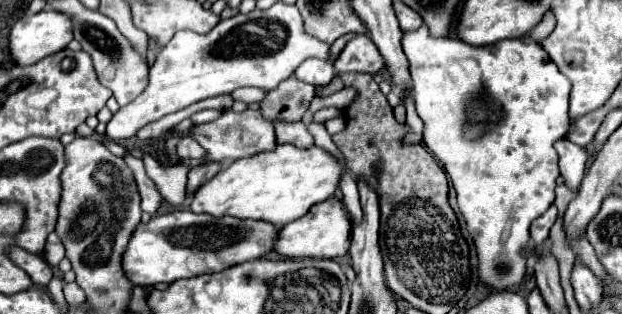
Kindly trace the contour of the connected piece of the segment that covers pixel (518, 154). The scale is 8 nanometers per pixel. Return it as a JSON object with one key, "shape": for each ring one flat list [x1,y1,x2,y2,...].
{"shape":[[421,25,421,29,403,35,403,51,409,59,417,113,425,123,423,141,445,165,457,191,459,211,477,247,479,281,495,291,507,291,519,285,527,273,527,257,521,251,533,245,529,225,543,215,555,199,559,167,553,143,569,131,571,83,559,73,547,51,527,35,475,47,459,39,431,37,427,27]]}

